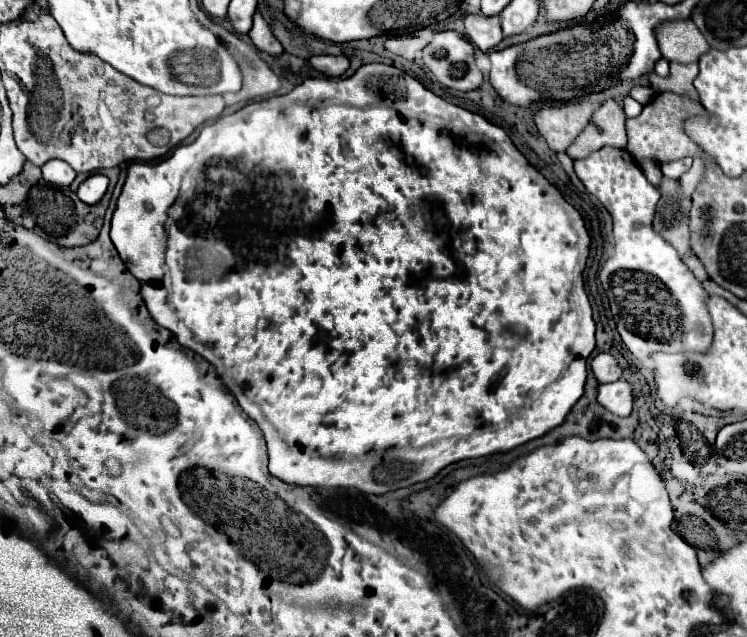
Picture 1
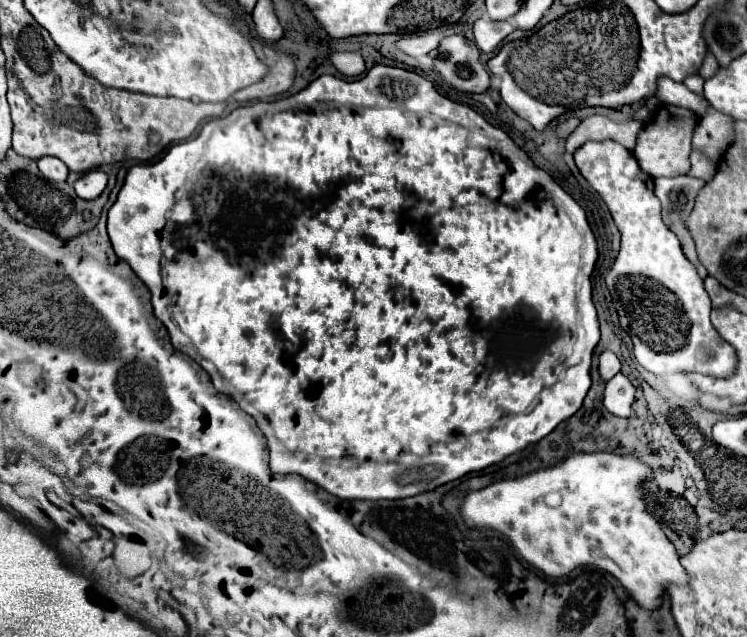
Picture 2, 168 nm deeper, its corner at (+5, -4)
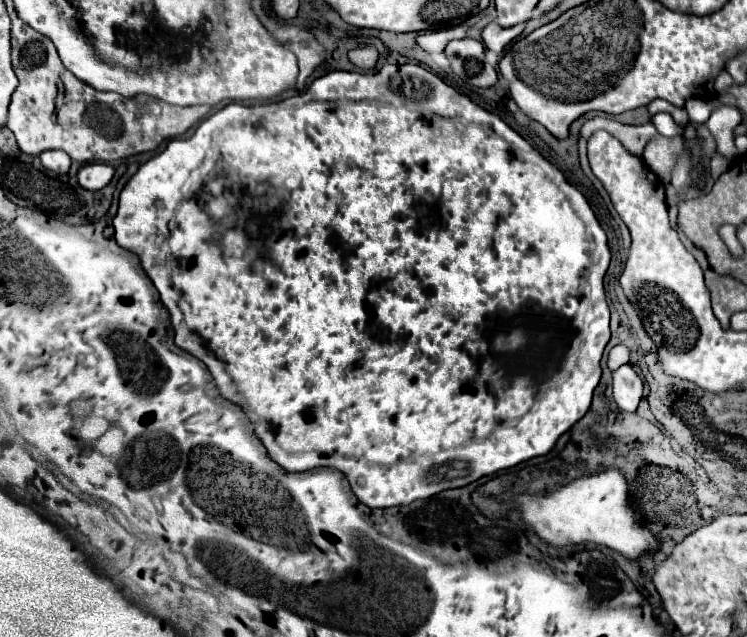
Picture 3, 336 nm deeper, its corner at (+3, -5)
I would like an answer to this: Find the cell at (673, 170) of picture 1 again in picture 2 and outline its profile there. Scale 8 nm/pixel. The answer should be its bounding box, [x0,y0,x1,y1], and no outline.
[689,151,717,181]

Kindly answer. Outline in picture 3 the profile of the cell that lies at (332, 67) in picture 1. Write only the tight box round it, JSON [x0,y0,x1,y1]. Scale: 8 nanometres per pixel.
[349,46,377,70]

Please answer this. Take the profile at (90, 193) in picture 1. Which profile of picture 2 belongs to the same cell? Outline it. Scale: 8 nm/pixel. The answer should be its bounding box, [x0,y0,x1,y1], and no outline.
[75,169,107,199]

